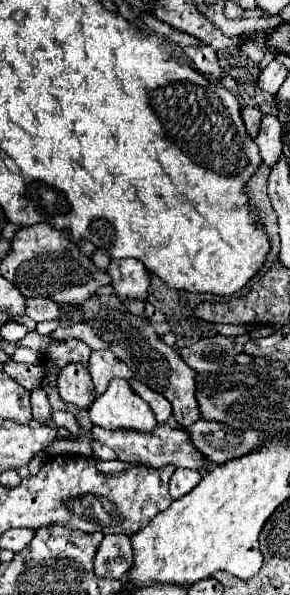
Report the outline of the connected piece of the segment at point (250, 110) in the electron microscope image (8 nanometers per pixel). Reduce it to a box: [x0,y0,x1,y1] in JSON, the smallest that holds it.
[242,106,264,138]

